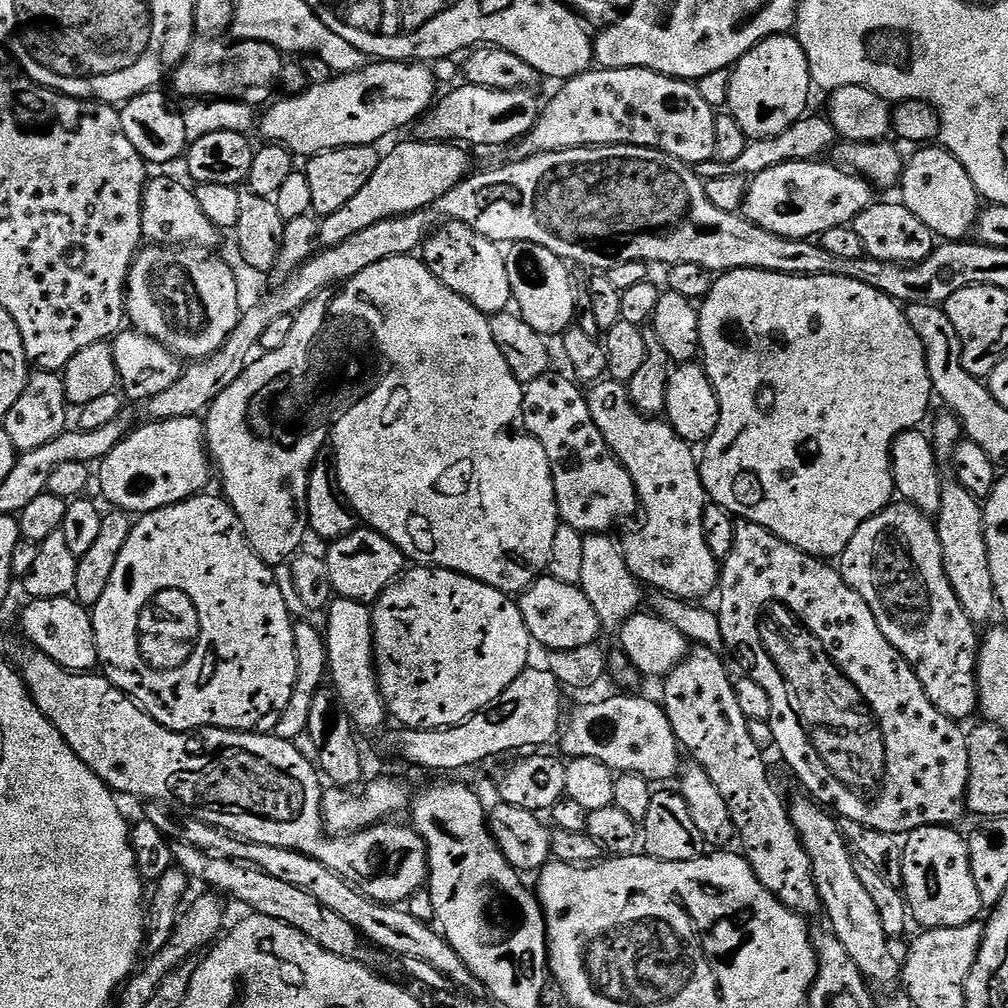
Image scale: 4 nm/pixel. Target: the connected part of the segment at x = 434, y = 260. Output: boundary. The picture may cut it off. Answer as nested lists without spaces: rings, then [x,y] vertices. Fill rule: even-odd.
[[[444,222],[439,225],[440,229],[433,231],[422,245],[422,259],[424,265],[454,294],[466,298],[477,308],[479,312],[485,314],[495,314],[497,312],[509,311],[513,303],[512,291],[510,290],[510,274],[506,274],[506,262],[504,261],[505,249],[496,241],[470,230],[470,226],[457,224],[455,222]]]

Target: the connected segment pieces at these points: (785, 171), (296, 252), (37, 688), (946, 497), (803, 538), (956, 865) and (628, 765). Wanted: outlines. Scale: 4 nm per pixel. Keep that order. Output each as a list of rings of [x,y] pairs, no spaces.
[[[799,160],[762,170],[762,174],[751,177],[742,212],[767,232],[791,240],[812,240],[826,230],[834,230],[834,226],[851,225],[862,210],[874,203],[872,195],[872,185],[861,176],[844,172],[831,162]]]
[[[409,138],[393,152],[385,151],[380,157],[380,165],[374,174],[370,174],[366,186],[362,186],[362,190],[358,190],[358,194],[354,194],[354,198],[350,198],[342,210],[323,217],[319,221],[320,225],[312,224],[313,217],[308,214],[285,223],[275,275],[280,275],[280,278],[291,276],[312,256],[323,252],[325,248],[342,246],[342,242],[354,238],[354,234],[361,233],[369,226],[374,226],[374,222],[405,216],[411,212],[423,212],[433,207],[438,198],[454,190],[473,171],[472,164],[463,151],[467,152],[452,142],[429,142],[415,138]]]
[[[23,646],[16,652],[14,667],[20,673],[20,678],[24,682],[24,687],[38,710],[46,719],[51,722],[62,734],[62,738],[82,758],[82,762],[88,769],[112,789],[113,793],[121,794],[125,792],[128,796],[141,796],[144,802],[163,802],[172,805],[173,808],[200,820],[204,824],[209,824],[227,832],[239,839],[249,840],[251,844],[265,844],[266,846],[282,846],[283,848],[293,848],[307,856],[313,856],[318,862],[322,862],[331,872],[336,872],[346,882],[350,882],[356,891],[368,896],[379,904],[390,904],[393,906],[403,905],[411,896],[416,895],[425,887],[428,879],[428,845],[424,843],[420,833],[415,827],[399,828],[396,822],[381,822],[371,828],[365,828],[363,832],[354,832],[350,836],[333,836],[324,827],[324,788],[321,773],[317,765],[311,759],[308,760],[296,749],[297,745],[291,740],[283,740],[275,734],[265,734],[263,732],[233,732],[231,728],[205,728],[195,734],[187,732],[171,732],[166,726],[159,724],[153,716],[148,715],[135,700],[131,700],[126,693],[118,690],[102,674],[85,674],[83,672],[68,672],[64,668],[59,668],[53,660],[46,654],[36,651],[35,647]]]
[[[945,479],[942,502],[939,512],[935,513],[934,523],[944,555],[946,578],[950,578],[950,586],[954,594],[958,594],[958,602],[962,602],[962,610],[966,610],[972,624],[991,625],[992,615],[997,615],[998,605],[994,574],[990,574],[990,558],[986,550],[984,509],[981,501],[977,500],[974,494],[967,492],[956,479]]]
[[[736,268],[732,272],[725,272],[715,277],[712,289],[699,305],[699,310],[702,363],[704,372],[710,378],[710,382],[714,386],[716,397],[718,398],[718,406],[720,407],[718,426],[714,430],[714,434],[711,438],[703,445],[702,451],[704,451],[704,456],[702,452],[698,460],[700,477],[704,483],[707,499],[711,501],[711,503],[716,504],[719,508],[724,508],[726,511],[732,513],[733,517],[739,518],[740,520],[749,520],[751,524],[757,524],[766,530],[770,530],[775,536],[782,538],[782,542],[786,542],[790,546],[802,550],[807,556],[839,558],[846,550],[846,546],[850,546],[850,538],[854,538],[854,534],[858,534],[858,526],[862,526],[862,522],[874,518],[883,508],[893,503],[892,443],[895,442],[903,432],[911,432],[919,429],[921,427],[920,423],[924,420],[924,415],[928,412],[928,407],[932,404],[932,400],[934,404],[934,393],[932,383],[930,382],[928,367],[926,366],[924,344],[918,338],[918,334],[914,334],[914,326],[910,326],[905,309],[901,307],[897,301],[893,300],[892,297],[882,294],[878,290],[874,290],[874,286],[866,286],[862,282],[854,282],[854,278],[842,278],[841,276],[783,276],[777,272],[764,272],[761,268]]]
[[[952,826],[919,828],[907,833],[903,841],[904,861],[902,891],[908,901],[910,916],[925,929],[949,928],[971,924],[982,912],[978,889],[974,887],[974,874],[970,874],[968,842]]]
[[[620,694],[624,696],[612,696],[609,700],[600,700],[597,704],[588,704],[580,708],[576,713],[569,715],[566,727],[562,732],[564,740],[563,755],[568,758],[594,758],[602,762],[613,773],[640,776],[643,780],[657,782],[656,780],[668,780],[677,775],[682,767],[682,749],[676,743],[676,735],[670,726],[668,716],[659,703],[647,700],[644,696],[632,696],[636,694]]]

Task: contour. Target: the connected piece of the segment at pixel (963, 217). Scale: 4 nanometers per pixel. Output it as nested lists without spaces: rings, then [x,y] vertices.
[[[924,146],[913,152],[916,153],[907,157],[904,173],[900,175],[899,199],[939,239],[963,241],[975,229],[976,217],[982,211],[982,197],[974,182],[970,182],[970,174],[943,146]]]

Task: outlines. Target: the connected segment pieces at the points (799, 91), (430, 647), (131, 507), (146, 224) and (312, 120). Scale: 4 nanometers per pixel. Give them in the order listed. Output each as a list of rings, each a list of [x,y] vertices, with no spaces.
[[[795,35],[771,36],[758,46],[751,48],[732,68],[730,94],[726,108],[737,120],[738,126],[742,128],[749,141],[765,140],[790,130],[790,126],[794,126],[802,119],[809,111],[808,95],[811,92],[814,92],[814,85],[810,66],[802,46],[796,41]]]
[[[412,566],[401,575],[400,579],[380,595],[372,608],[372,640],[376,643],[376,679],[380,682],[380,695],[384,697],[384,707],[387,715],[397,720],[397,725],[404,728],[452,728],[464,720],[469,720],[476,712],[491,704],[514,682],[514,678],[522,675],[529,667],[528,655],[534,649],[534,641],[528,632],[526,622],[520,613],[520,605],[509,593],[500,592],[494,586],[486,586],[480,580],[464,576],[461,572],[451,572],[445,568],[431,566]]]
[[[200,416],[145,425],[129,432],[98,464],[103,499],[109,500],[113,509],[129,514],[153,512],[199,496],[207,489],[204,487],[208,479],[214,476],[206,443],[206,424]]]
[[[156,175],[145,184],[142,206],[144,240],[156,246],[199,246],[205,250],[215,249],[218,229],[210,222],[210,218],[206,218],[206,214],[202,214],[202,206],[198,206],[195,191],[187,183],[184,184],[179,184],[168,176]]]
[[[372,62],[359,72],[330,79],[334,80],[316,84],[313,88],[305,87],[295,94],[288,94],[285,100],[277,99],[261,120],[259,117],[258,132],[260,128],[269,145],[281,144],[296,158],[321,156],[323,152],[339,148],[372,146],[377,143],[375,140],[407,124],[408,127],[415,125],[438,96],[436,76],[424,62]]]

